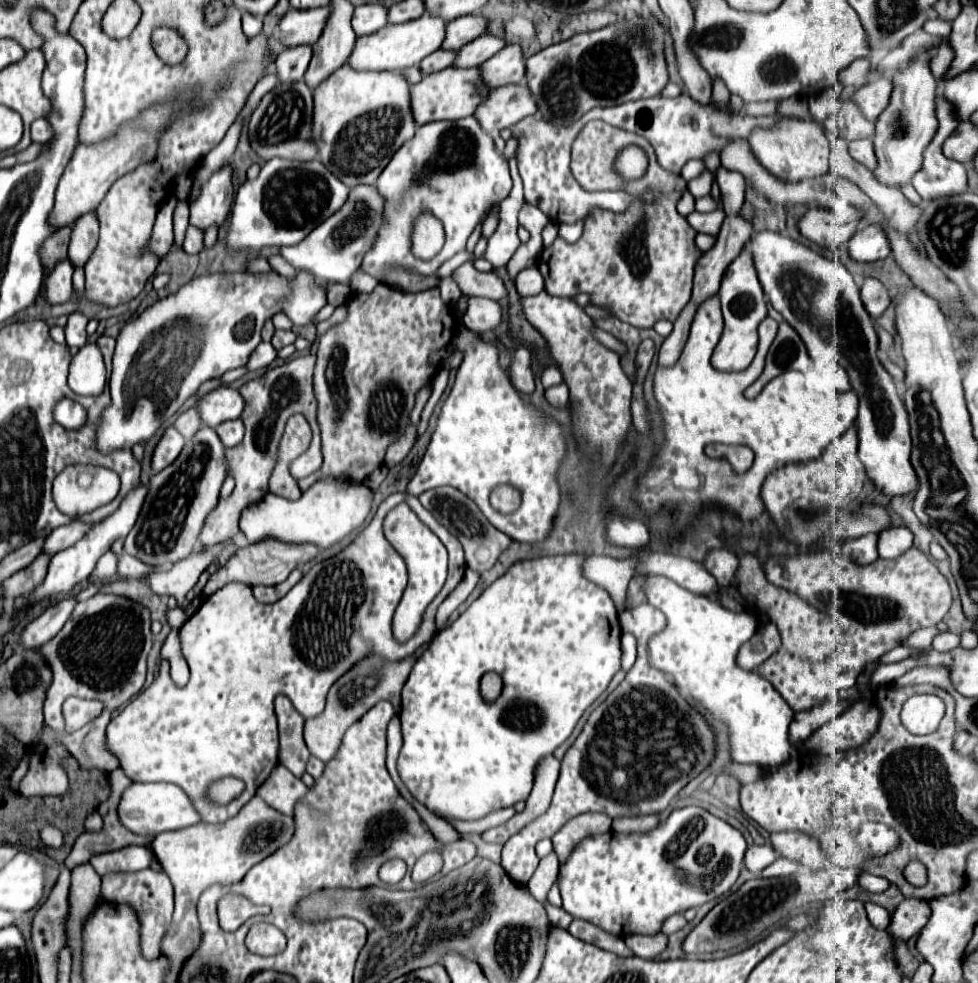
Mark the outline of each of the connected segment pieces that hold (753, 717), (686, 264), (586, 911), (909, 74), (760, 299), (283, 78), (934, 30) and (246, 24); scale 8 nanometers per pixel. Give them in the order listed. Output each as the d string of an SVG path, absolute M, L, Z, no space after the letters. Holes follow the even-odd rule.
M659 575L647 577L647 581L645 581L645 593L647 593L647 601L649 601L651 605L655 605L657 609L661 609L661 611L665 613L665 617L667 617L665 635L653 635L653 639L649 641L649 647L647 647L647 649L649 649L649 663L651 663L653 667L657 667L657 669L667 671L667 675L671 677L671 681L675 681L679 693L681 693L683 697L687 697L691 703L699 705L699 709L703 709L703 713L705 713L713 723L725 721L725 723L729 725L729 729L731 729L731 755L733 755L733 761L735 761L735 763L759 763L761 767L779 767L779 765L783 765L785 761L789 761L789 759L797 753L797 751L789 745L789 739L787 739L787 737L789 737L789 723L793 721L793 715L795 715L793 709L787 705L787 701L785 701L783 697L779 697L779 693L773 689L773 685L771 685L769 681L765 681L761 675L755 675L753 671L743 671L743 669L735 663L735 657L737 657L739 647L741 647L745 641L749 641L749 639L753 637L753 633L757 631L757 617L755 617L753 613L733 613L733 611L729 611L729 609L723 609L721 605L717 605L713 599L709 599L709 597L705 597L705 595L695 595L695 593L683 589L683 587L677 587L677 583L671 581L671 579L667 579L667 587L661 587L661 577L659 577Z
M639 135L637 141L649 155L649 169L643 177L645 183L631 193L633 201L623 213L591 209L583 221L583 235L577 243L557 239L549 247L549 281L545 281L545 291L557 297L587 293L591 305L607 309L613 317L635 327L653 327L655 321L667 319L669 287L685 289L693 285L693 267L701 251L693 243L697 235L695 229L675 211L677 201L687 189L687 181L657 165L655 151L645 137ZM645 191L657 193L653 203L641 201Z
M687 805L675 809L667 817L667 821L651 833L619 835L609 831L605 835L583 839L573 849L567 863L563 863L559 869L563 909L571 915L577 915L577 919L593 923L595 927L615 937L625 937L633 933L655 935L661 931L661 925L667 917L683 913L691 907L701 907L703 903L725 895L739 877L745 851L745 837L735 827L701 807Z
M919 53L905 71L899 69L893 75L893 95L889 107L877 121L875 127L875 153L879 159L879 167L873 171L875 179L889 187L903 187L911 181L911 177L919 171L923 163L923 151L931 143L931 135L937 129L935 117L935 89L937 79L931 75L929 69L931 53Z
M743 251L727 267L723 281L721 281L719 297L721 297L725 327L723 327L723 335L721 335L721 339L715 347L711 363L719 371L741 371L753 361L753 355L757 351L757 327L767 317L767 303L765 303L765 297L763 297L763 287L757 279L753 259L747 251Z
M295 47L295 49L283 49L275 59L275 73L281 83L301 81L307 65L311 61L311 47Z
M927 19L925 27L927 33L931 35L939 35L939 37L947 37L951 33L951 23L949 21L941 21L941 19Z
M243 13L243 33L245 33L247 37L259 35L259 33L261 33L261 27L263 27L261 19L257 19L257 17L249 15L249 13Z

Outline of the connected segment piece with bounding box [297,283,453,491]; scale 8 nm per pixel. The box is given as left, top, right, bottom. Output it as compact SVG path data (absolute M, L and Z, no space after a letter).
M379 283L373 293L351 295L345 303L349 317L325 331L319 339L317 367L313 375L313 391L317 399L317 423L321 429L323 465L317 473L297 481L301 491L307 491L321 477L349 477L353 481L365 481L385 457L387 447L399 439L409 423L409 413L415 405L415 393L431 383L437 367L429 365L429 355L435 349L445 347L451 341L451 331L443 323L445 303L439 289L425 289L417 293L405 293L391 285Z

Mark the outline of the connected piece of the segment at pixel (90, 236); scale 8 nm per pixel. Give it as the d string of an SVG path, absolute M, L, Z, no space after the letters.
M87 213L73 225L73 235L69 243L69 261L75 269L83 269L89 261L99 237L99 223L95 213Z

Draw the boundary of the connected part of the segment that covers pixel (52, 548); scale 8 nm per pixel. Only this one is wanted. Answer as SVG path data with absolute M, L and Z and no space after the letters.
M75 519L69 525L53 529L51 535L47 535L41 553L45 553L45 555L51 557L51 555L55 555L55 553L59 553L59 551L75 545L75 541L79 541L87 533L89 527L91 527L89 523L81 523L79 519Z

